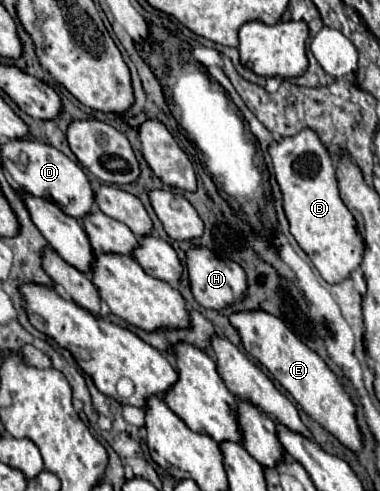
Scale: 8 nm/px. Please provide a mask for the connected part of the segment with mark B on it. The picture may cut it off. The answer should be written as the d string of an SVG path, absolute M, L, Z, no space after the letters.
M302 129L292 137L274 141L268 151L272 157L276 183L282 191L282 203L290 223L290 233L306 251L326 283L336 285L344 281L362 263L364 239L356 229L356 219L340 199L334 163L326 147L314 131Z

